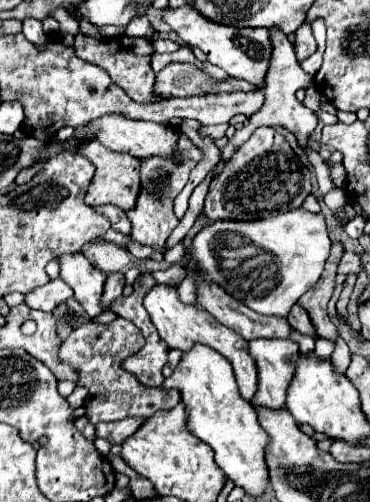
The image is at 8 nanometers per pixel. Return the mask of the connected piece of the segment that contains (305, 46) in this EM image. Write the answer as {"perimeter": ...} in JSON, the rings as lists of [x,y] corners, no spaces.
{"perimeter":[[[305,20],[305,24],[301,24],[301,28],[297,28],[295,32],[295,52],[297,52],[297,60],[303,62],[305,58],[309,58],[313,52],[317,50],[315,38],[311,34],[311,26]]]}

